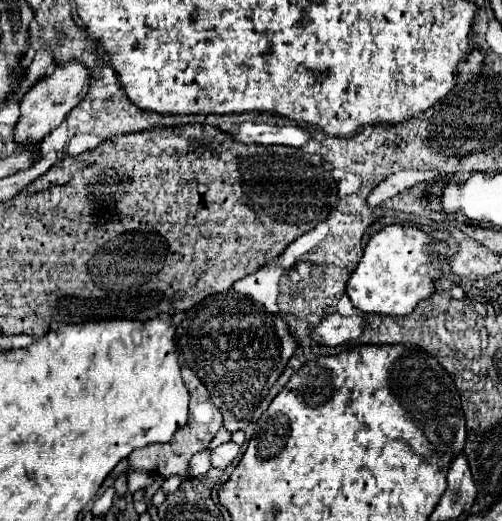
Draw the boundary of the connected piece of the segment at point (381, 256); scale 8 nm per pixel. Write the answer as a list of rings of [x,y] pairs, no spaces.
[[[385,226],[365,246],[363,258],[345,284],[353,306],[365,314],[407,316],[415,306],[433,294],[433,280],[441,276],[441,264],[447,260],[447,246],[415,226]]]

